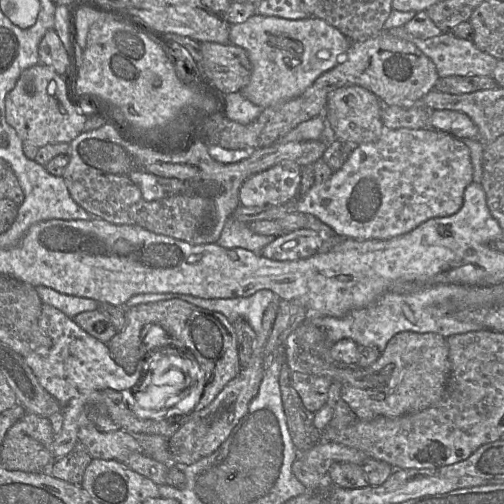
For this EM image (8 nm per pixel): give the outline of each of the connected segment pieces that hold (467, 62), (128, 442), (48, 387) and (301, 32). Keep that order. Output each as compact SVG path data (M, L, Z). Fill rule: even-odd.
M403 27L386 31L390 35L414 44L435 65L439 77L449 76L492 76L499 60L480 51L472 40L455 37L452 33L442 33L432 38L419 38L408 33Z
M94 425L83 426L78 431L78 441L95 459L123 460L133 452L141 452L135 436L122 429L102 432Z
M44 304L38 320L41 331L52 340L52 346L47 348L39 346L34 351L24 356L26 364L31 368L40 385L53 396L63 407L71 398L83 392L92 390L102 391L113 389L122 391L133 388L140 383L142 376L157 366L157 361L152 359L145 362L145 357L140 357L139 367L128 373L112 359L107 345L81 329L73 319L55 307Z
M257 13L244 23L231 25L229 41L247 52L252 65L250 81L239 92L263 109L301 95L319 76L334 68L343 59L352 43L338 29L315 17L290 20Z

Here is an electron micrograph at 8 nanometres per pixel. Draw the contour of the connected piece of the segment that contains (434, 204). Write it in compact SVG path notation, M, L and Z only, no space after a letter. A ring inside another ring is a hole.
M384 126L378 140L354 146L341 169L334 172L326 182L314 183L303 196L296 196L277 206L246 207L239 204L232 216L249 224L259 220L277 220L287 214L299 212L316 217L342 238L388 240L412 231L431 218L458 212L463 204L464 190L472 182L470 150L461 139L433 128L389 129Z

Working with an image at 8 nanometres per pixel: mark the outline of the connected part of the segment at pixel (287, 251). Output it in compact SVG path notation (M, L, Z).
M311 228L285 232L266 245L260 255L275 261L293 261L314 256L324 236Z

